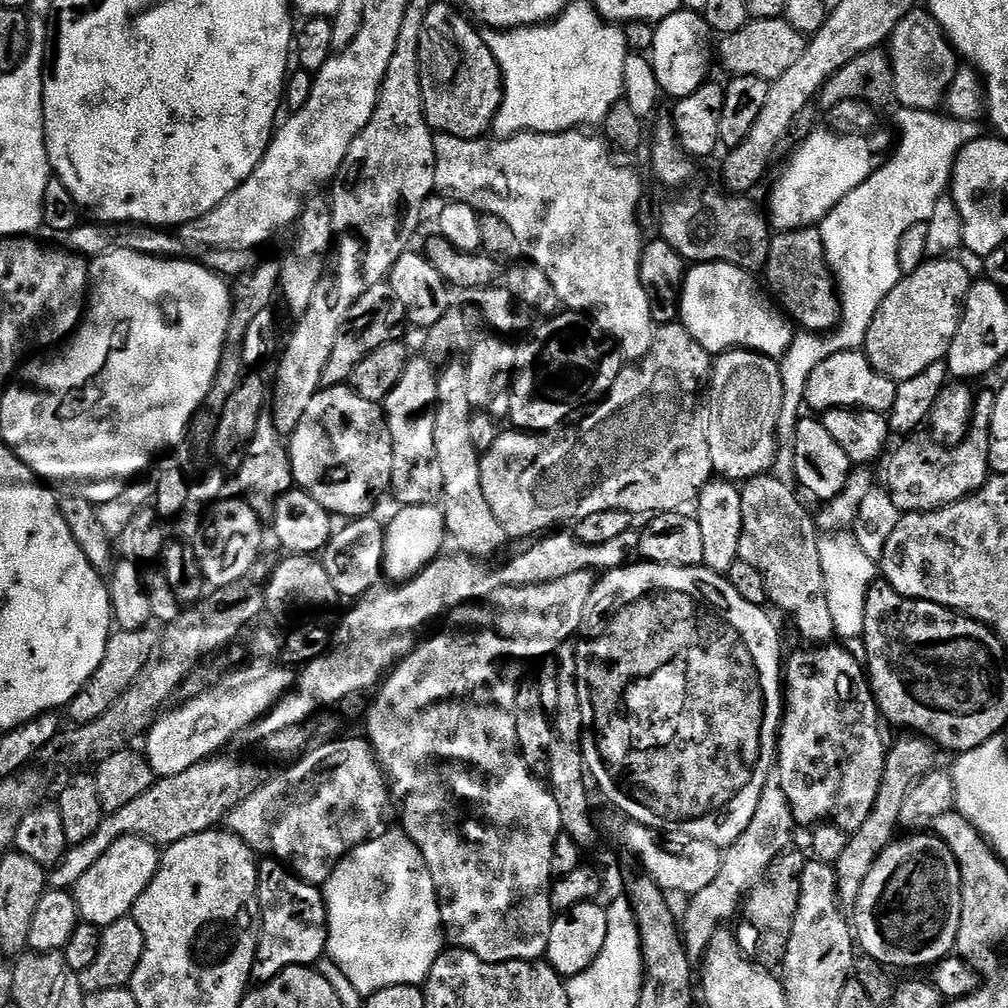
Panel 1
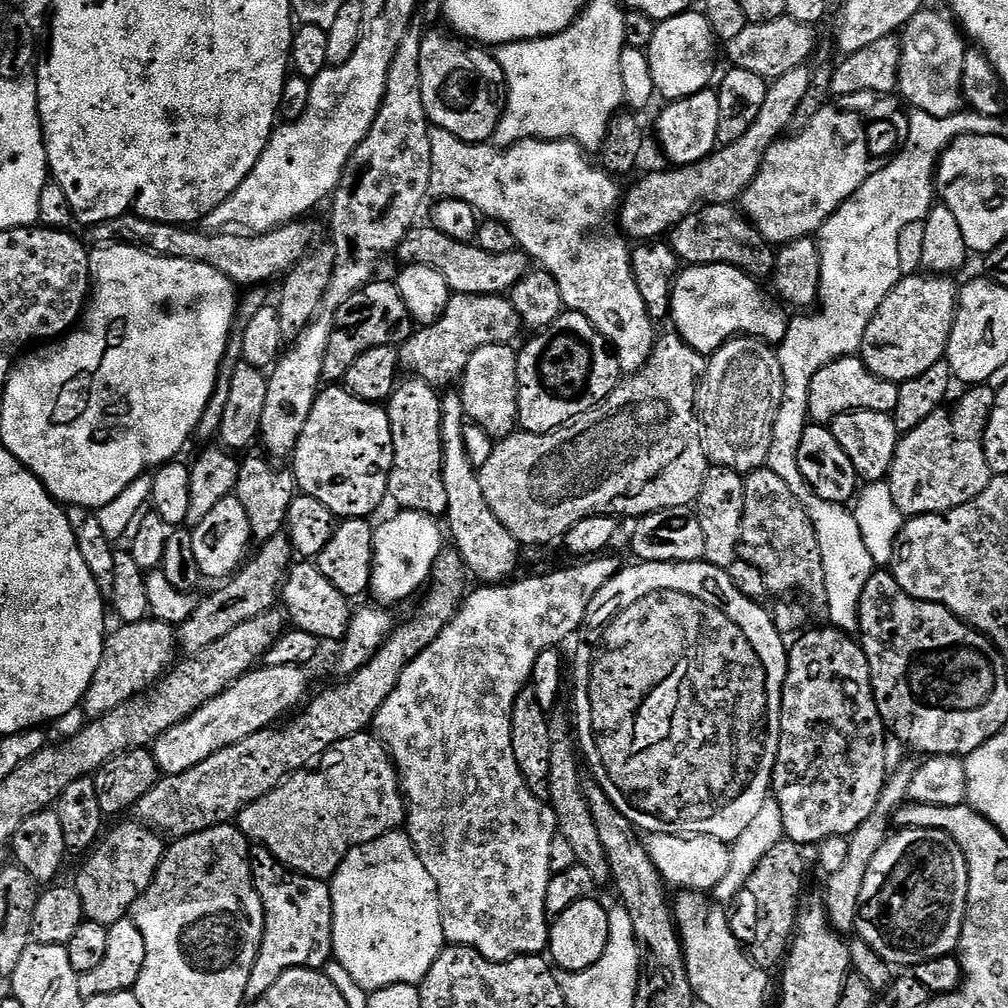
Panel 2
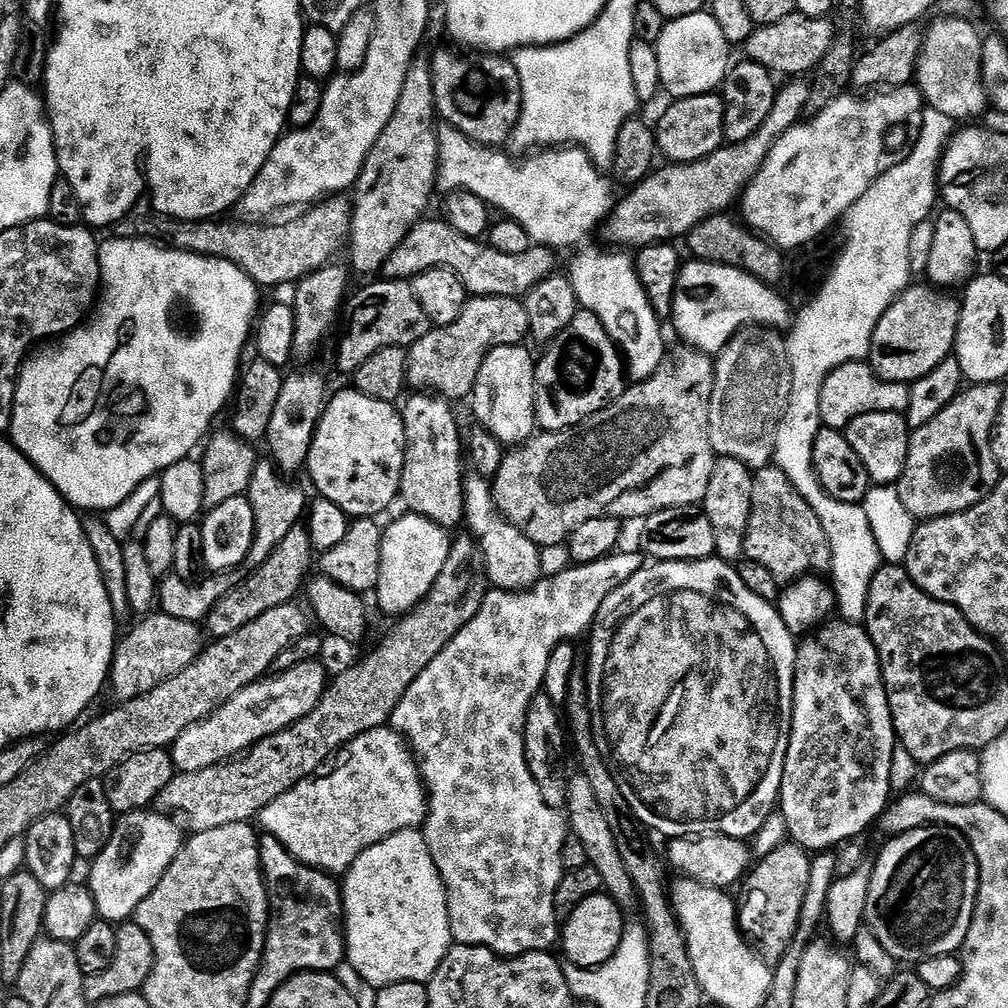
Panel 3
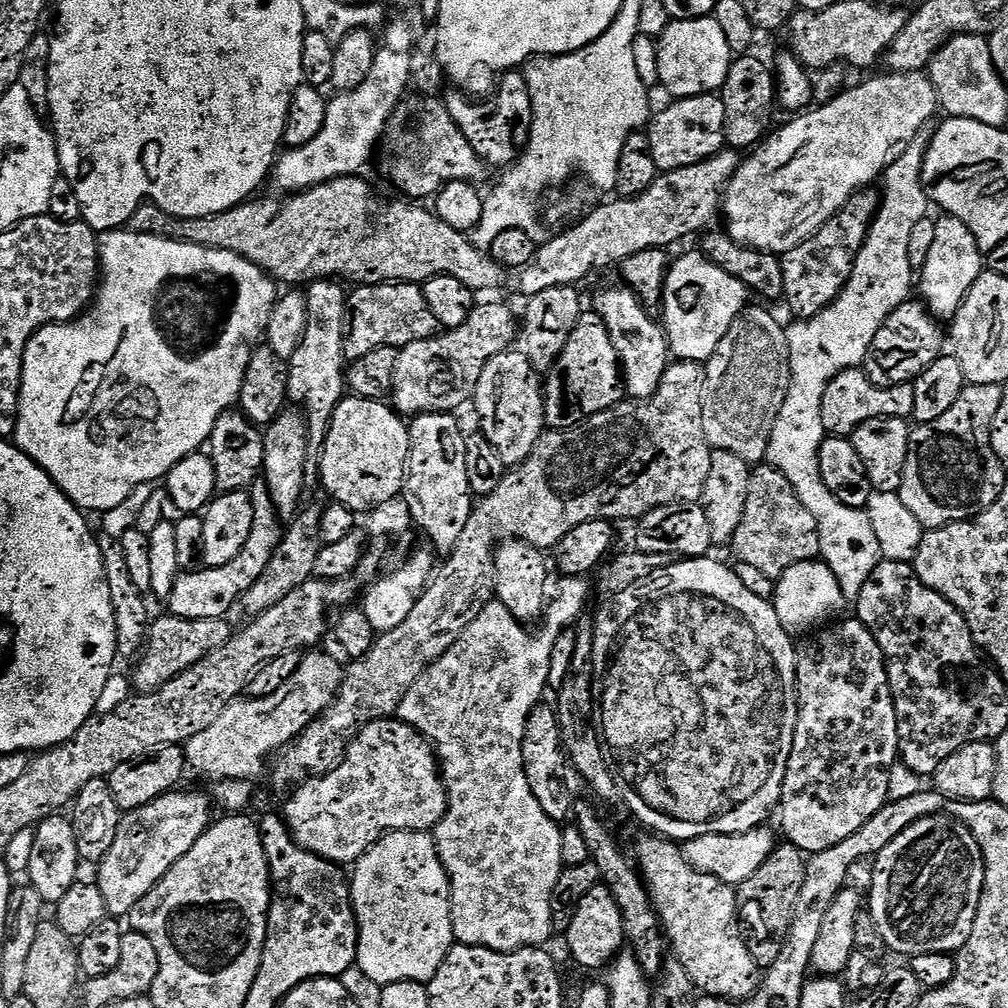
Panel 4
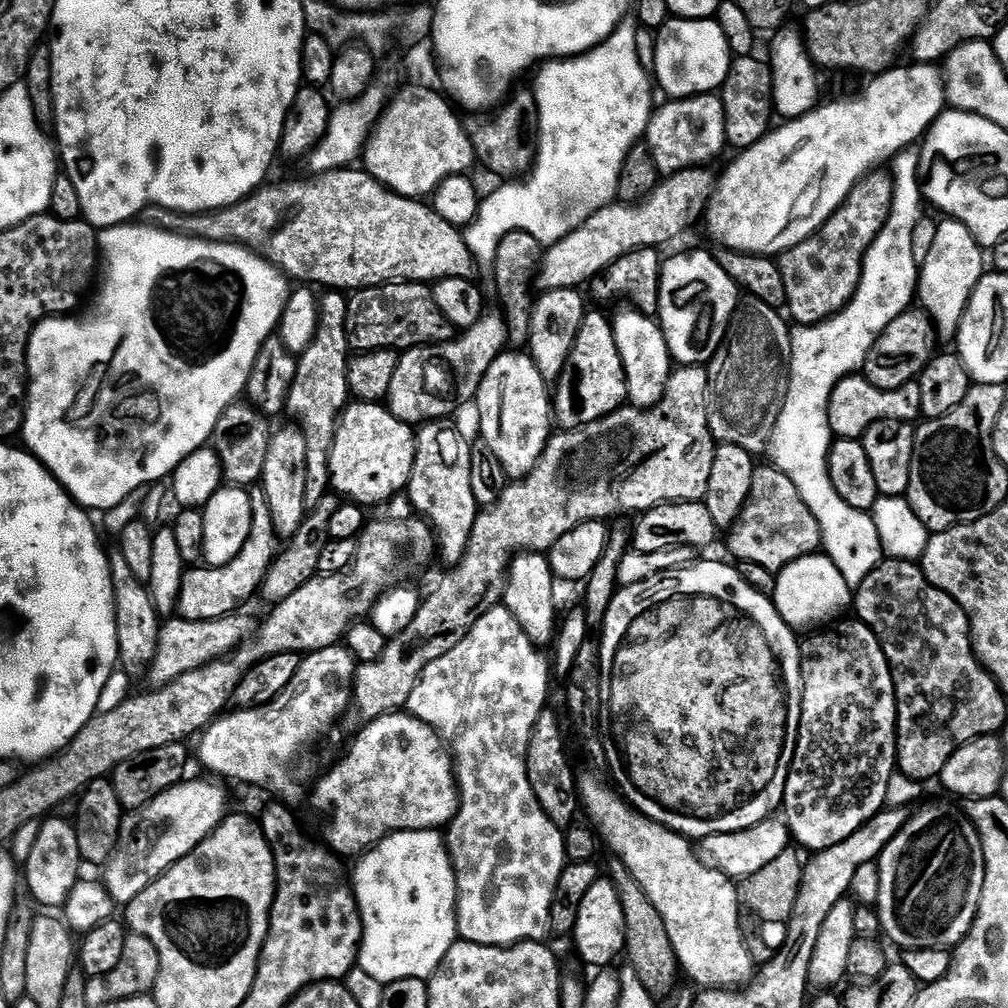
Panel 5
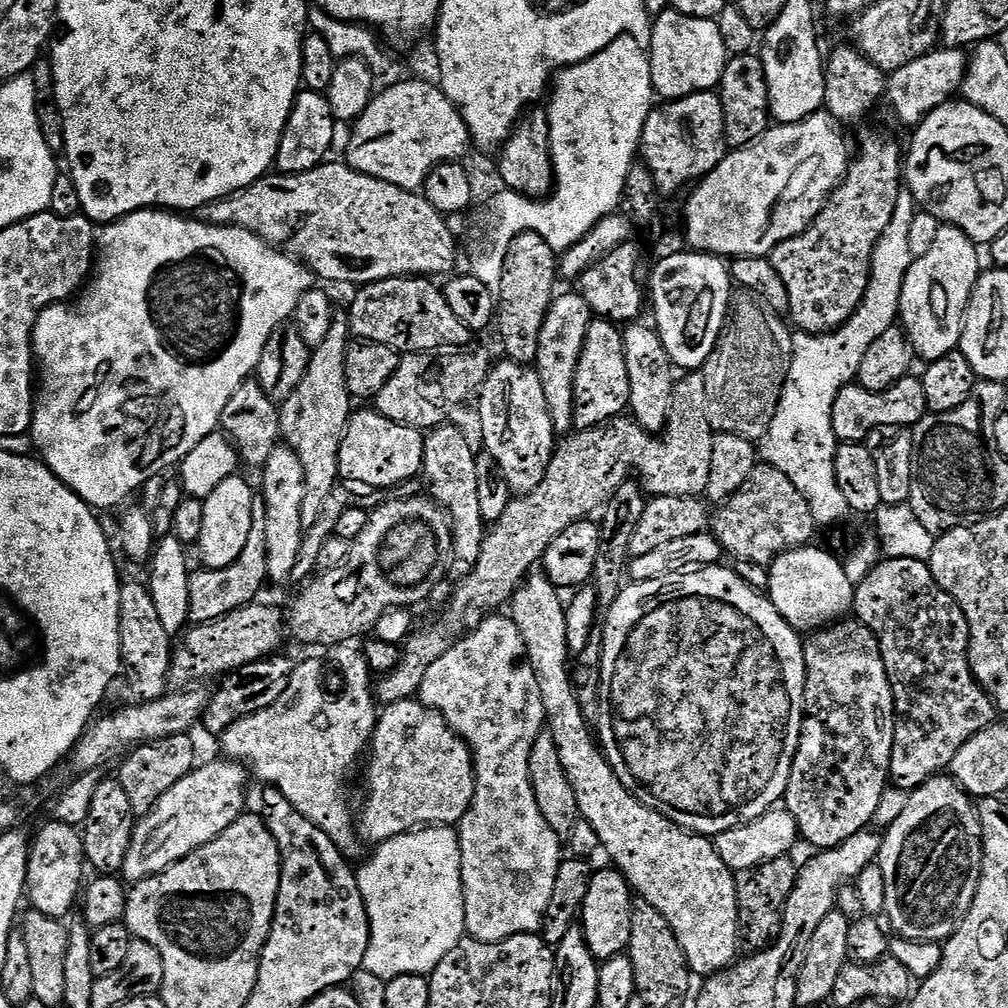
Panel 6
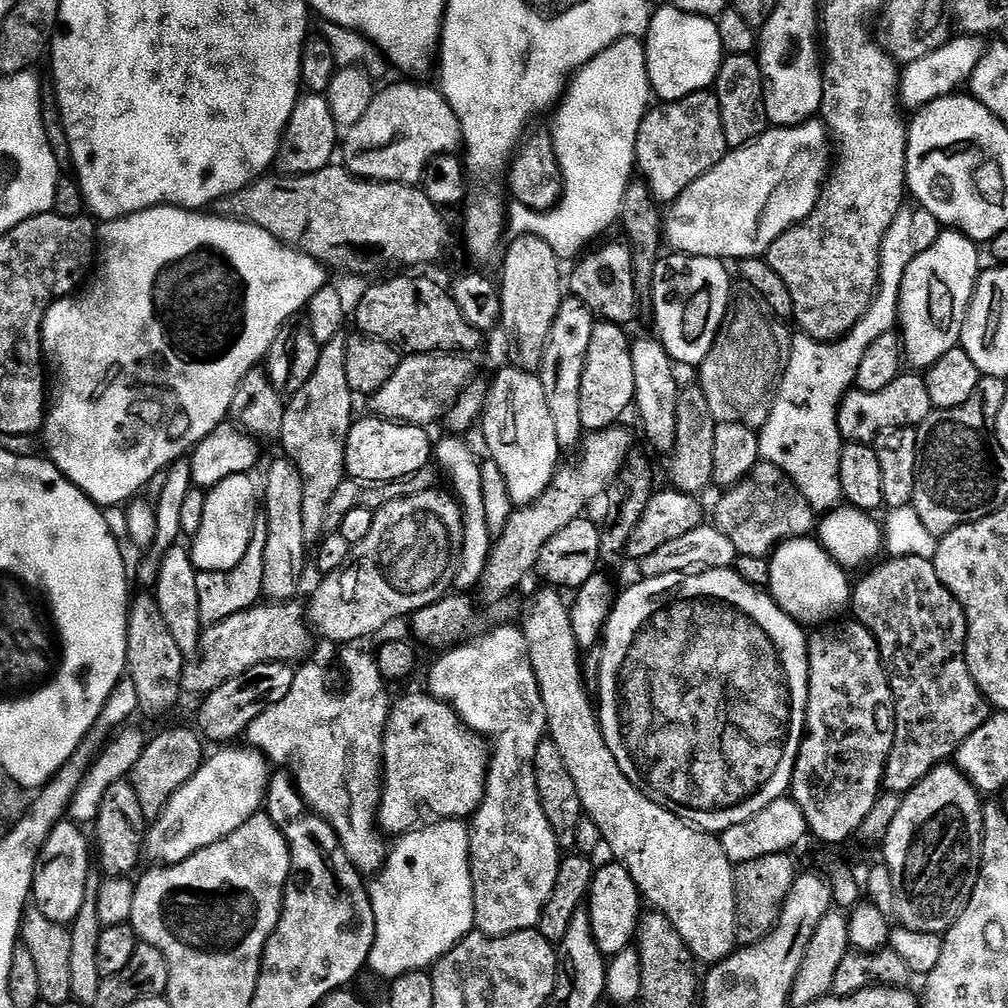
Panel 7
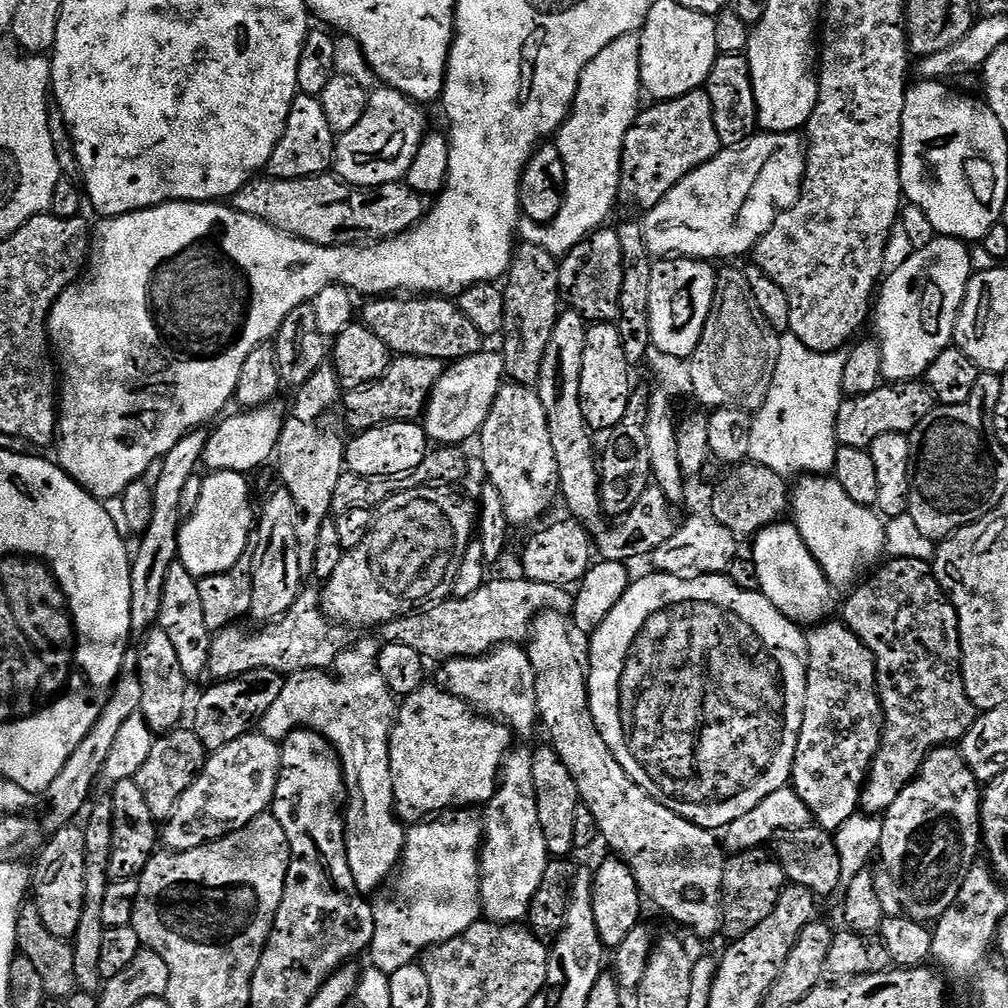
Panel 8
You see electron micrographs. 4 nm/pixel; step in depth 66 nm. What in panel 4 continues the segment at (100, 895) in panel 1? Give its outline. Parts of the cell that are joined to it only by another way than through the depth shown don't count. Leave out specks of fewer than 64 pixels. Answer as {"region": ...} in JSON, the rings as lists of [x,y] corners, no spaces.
{"region":[[[180,791],[168,792],[138,810],[121,815],[118,834],[114,834],[114,846],[106,850],[106,858],[102,858],[98,865],[100,873],[94,876],[102,890],[109,917],[127,917],[134,905],[154,890],[170,866],[174,866],[174,862],[178,862],[178,858],[182,858],[182,854],[186,854],[186,850],[190,850],[208,829],[213,819],[210,800],[208,805],[202,793]]]}

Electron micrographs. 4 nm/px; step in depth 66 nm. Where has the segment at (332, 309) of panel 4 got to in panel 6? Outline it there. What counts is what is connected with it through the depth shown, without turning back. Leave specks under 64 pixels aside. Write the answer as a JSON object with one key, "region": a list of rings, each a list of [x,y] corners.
{"region":[[[333,319],[326,338],[317,348],[311,349],[302,382],[298,382],[296,389],[279,405],[283,443],[294,450],[304,471],[302,518],[308,526],[314,523],[326,494],[338,485],[340,443],[354,411],[354,397],[346,386],[346,350],[349,343],[347,319]]]}

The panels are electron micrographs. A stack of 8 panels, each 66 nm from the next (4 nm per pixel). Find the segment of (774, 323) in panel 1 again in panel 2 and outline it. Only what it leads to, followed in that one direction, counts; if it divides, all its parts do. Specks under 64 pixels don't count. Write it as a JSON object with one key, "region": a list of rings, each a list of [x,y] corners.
{"region":[[[698,264],[685,267],[677,275],[676,282],[672,286],[670,320],[671,323],[676,323],[675,331],[693,350],[705,354],[716,352],[727,340],[733,339],[737,334],[755,336],[768,341],[773,346],[779,345],[780,341],[786,338],[789,313],[784,313],[785,309],[771,295],[768,297],[756,284],[759,283],[753,277],[747,276],[746,273],[734,266]]]}

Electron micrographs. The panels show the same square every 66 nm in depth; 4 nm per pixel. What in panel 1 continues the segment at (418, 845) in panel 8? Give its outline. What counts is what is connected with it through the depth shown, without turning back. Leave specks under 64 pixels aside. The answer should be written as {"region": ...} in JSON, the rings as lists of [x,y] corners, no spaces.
{"region":[[[389,830],[381,834],[384,840],[380,839],[380,844],[373,844],[371,840],[364,844],[359,844],[353,852],[348,853],[343,860],[337,862],[333,868],[330,878],[322,885],[324,901],[328,907],[328,951],[327,959],[332,959],[332,964],[348,979],[348,984],[357,992],[361,998],[372,996],[378,990],[382,990],[386,986],[406,986],[414,984],[423,985],[427,981],[430,970],[434,966],[434,962],[445,951],[446,937],[444,934],[444,923],[440,920],[440,903],[438,902],[438,894],[434,886],[434,878],[430,874],[428,864],[422,858],[422,854],[418,850],[418,846],[414,846],[414,842],[402,830]]]}

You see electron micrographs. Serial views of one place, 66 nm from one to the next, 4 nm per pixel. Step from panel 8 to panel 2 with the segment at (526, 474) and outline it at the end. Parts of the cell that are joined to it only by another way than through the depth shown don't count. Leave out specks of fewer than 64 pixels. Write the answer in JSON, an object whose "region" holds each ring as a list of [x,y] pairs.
{"region":[[[512,344],[482,346],[473,354],[458,388],[464,415],[469,421],[481,424],[487,435],[503,438],[517,431],[520,419],[520,366],[518,352]]]}

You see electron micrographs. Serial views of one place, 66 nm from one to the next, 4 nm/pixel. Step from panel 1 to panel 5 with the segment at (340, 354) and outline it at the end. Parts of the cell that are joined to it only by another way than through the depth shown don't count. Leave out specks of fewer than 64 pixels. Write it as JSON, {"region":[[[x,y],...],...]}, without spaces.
{"region":[[[393,282],[379,288],[362,288],[348,296],[346,338],[353,353],[375,352],[378,348],[407,350],[453,339],[454,329],[446,314],[438,310],[431,287],[424,282]]]}

